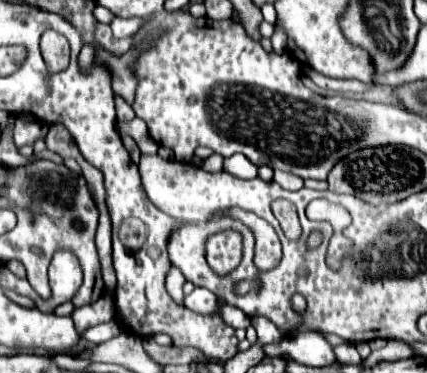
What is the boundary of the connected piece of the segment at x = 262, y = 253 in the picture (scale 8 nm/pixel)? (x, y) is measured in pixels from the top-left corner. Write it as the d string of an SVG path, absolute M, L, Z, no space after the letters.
M225 210L221 214L213 214L213 218L233 218L233 220L241 220L247 228L253 230L255 236L255 256L253 256L253 264L259 272L271 270L277 266L277 262L281 260L281 242L273 230L273 226L269 226L269 222L265 222L263 218L255 216L253 212L245 212L245 210Z

